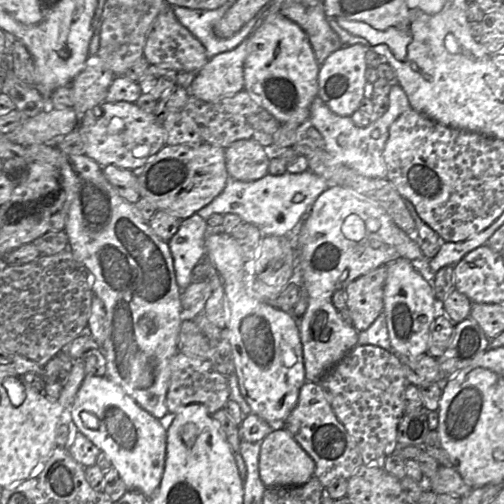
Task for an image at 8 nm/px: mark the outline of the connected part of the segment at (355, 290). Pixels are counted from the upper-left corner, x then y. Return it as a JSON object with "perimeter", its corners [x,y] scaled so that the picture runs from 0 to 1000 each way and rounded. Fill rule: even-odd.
{"perimeter":[[[768,526],[742,532],[696,558],[687,569],[687,609],[708,657],[728,653],[760,617]]]}

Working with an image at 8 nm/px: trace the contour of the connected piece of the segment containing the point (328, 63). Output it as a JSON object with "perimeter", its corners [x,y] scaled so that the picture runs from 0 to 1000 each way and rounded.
{"perimeter":[[[718,87],[683,89],[677,97],[661,103],[635,131],[633,192],[673,230],[696,232],[712,218],[724,196],[728,99],[730,93]]]}

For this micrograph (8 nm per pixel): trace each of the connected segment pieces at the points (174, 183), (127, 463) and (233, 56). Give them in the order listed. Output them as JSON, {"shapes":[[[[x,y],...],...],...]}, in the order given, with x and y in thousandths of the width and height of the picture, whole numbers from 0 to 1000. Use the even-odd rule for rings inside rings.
{"shapes":[[[[403,282],[395,288],[327,288],[280,333],[262,337],[278,365],[280,393],[294,397],[313,417],[335,421],[359,437],[371,435],[415,407],[440,383],[454,357],[446,296]]],[[[173,744],[155,774],[141,825],[155,855],[212,903],[248,964],[280,968],[286,982],[300,986],[319,958],[329,907],[331,853],[317,835],[282,812],[236,764],[185,744]],[[163,817],[188,823],[196,849],[171,847]]],[[[492,77],[468,97],[415,117],[389,149],[377,188],[405,202],[429,202],[486,177],[484,137]]]]}

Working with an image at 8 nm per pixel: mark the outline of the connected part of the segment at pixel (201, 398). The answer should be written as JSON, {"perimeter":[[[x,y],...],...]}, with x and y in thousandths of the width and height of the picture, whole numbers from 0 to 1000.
{"perimeter":[[[353,696],[337,712],[335,734],[337,754],[329,782],[329,806],[339,821],[347,821],[357,810],[379,800],[405,804],[419,821],[442,812],[444,802],[456,790],[448,748],[435,740],[411,712],[375,708]]]}

